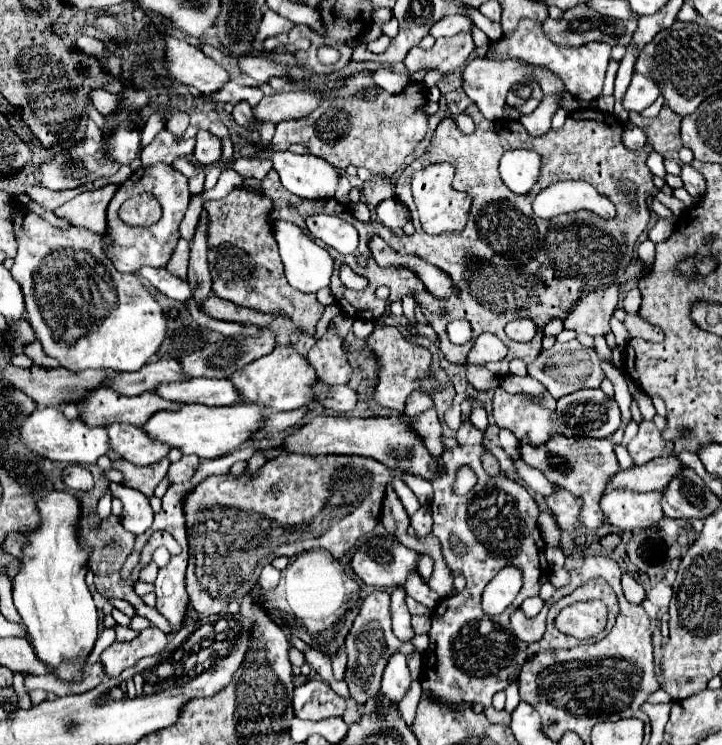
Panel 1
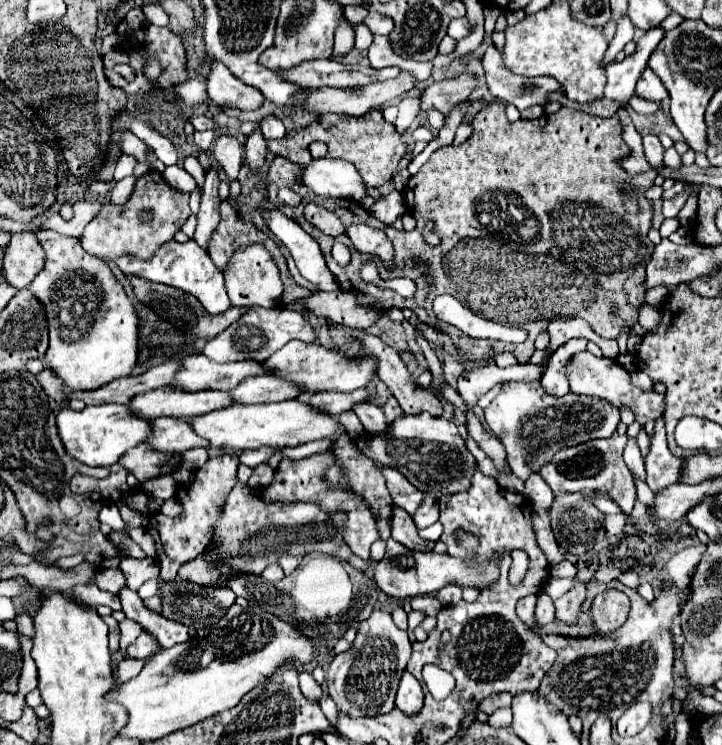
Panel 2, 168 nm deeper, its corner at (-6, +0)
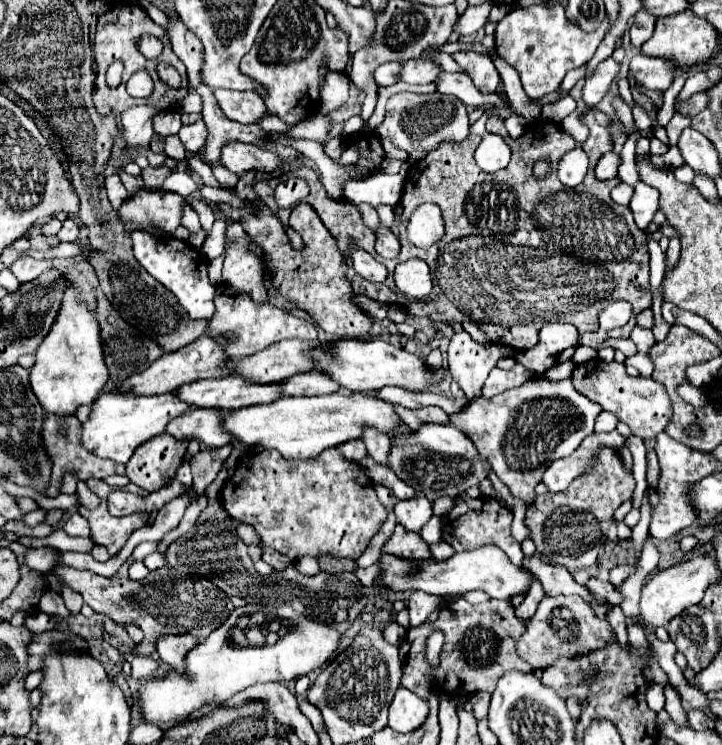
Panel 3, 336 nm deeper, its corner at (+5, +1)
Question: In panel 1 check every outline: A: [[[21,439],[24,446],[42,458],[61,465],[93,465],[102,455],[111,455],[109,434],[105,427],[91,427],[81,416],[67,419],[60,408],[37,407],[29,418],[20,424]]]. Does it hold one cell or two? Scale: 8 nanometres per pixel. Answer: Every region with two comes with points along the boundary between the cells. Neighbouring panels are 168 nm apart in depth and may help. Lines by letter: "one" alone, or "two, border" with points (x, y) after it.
A: one

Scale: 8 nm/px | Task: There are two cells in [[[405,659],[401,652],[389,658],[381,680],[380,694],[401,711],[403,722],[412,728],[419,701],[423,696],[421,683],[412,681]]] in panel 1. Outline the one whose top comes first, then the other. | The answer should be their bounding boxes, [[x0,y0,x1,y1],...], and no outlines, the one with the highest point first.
[[381,652,412,707],[397,681,423,728]]

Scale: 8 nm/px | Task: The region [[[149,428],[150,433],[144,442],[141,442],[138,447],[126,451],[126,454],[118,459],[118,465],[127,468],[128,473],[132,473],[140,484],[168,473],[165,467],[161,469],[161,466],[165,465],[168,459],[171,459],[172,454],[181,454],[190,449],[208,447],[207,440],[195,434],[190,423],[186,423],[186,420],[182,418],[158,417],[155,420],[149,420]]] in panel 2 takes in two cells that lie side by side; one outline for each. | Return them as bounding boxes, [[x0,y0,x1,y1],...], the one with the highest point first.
[[144,417,207,454],[118,442,172,484]]

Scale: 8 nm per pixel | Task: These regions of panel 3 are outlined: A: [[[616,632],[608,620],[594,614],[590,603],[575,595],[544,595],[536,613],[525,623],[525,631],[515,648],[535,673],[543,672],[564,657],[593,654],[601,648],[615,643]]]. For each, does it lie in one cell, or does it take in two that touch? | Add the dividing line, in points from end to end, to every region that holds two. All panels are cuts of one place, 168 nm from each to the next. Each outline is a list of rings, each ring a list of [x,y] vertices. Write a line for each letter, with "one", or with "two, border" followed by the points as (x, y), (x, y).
A: one

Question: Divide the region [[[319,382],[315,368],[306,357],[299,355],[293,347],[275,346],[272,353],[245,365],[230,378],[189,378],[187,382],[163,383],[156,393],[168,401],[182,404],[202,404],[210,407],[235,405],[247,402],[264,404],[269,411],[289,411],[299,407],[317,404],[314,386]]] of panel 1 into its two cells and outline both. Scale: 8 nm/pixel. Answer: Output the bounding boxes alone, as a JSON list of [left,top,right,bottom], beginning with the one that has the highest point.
[[230,346,319,411],[156,378,244,407]]

